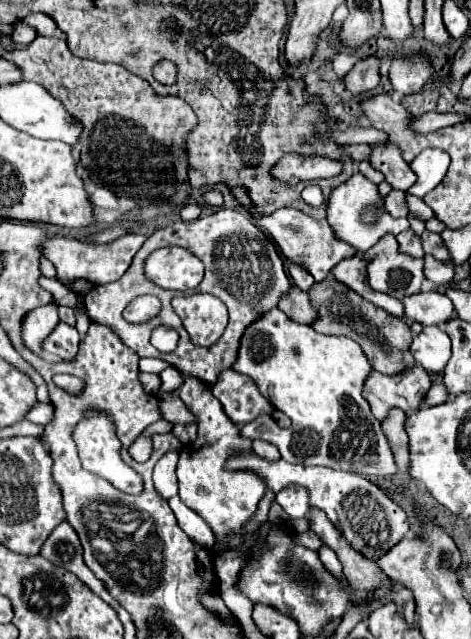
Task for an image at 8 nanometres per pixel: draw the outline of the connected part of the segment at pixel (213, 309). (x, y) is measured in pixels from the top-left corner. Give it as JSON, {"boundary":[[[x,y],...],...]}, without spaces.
{"boundary":[[[208,293],[174,297],[171,305],[176,315],[184,321],[190,341],[200,347],[214,345],[228,325],[226,305]]]}

